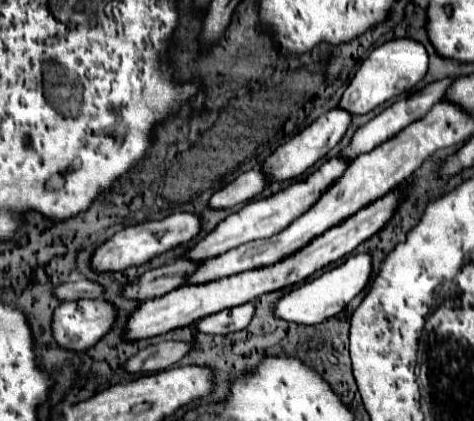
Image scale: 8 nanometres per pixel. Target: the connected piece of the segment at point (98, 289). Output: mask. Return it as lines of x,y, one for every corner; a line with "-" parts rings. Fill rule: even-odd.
78,278
78,280
68,280
58,286
56,290
58,298
64,300
76,300
76,298
102,298
104,296
104,286
100,282
92,282
88,278

